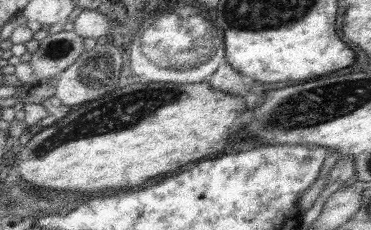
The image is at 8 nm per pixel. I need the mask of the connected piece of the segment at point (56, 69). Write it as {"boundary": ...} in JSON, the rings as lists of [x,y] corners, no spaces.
{"boundary":[[[73,30],[48,34],[39,41],[27,63],[36,76],[36,83],[57,77],[83,53],[83,38]]]}

